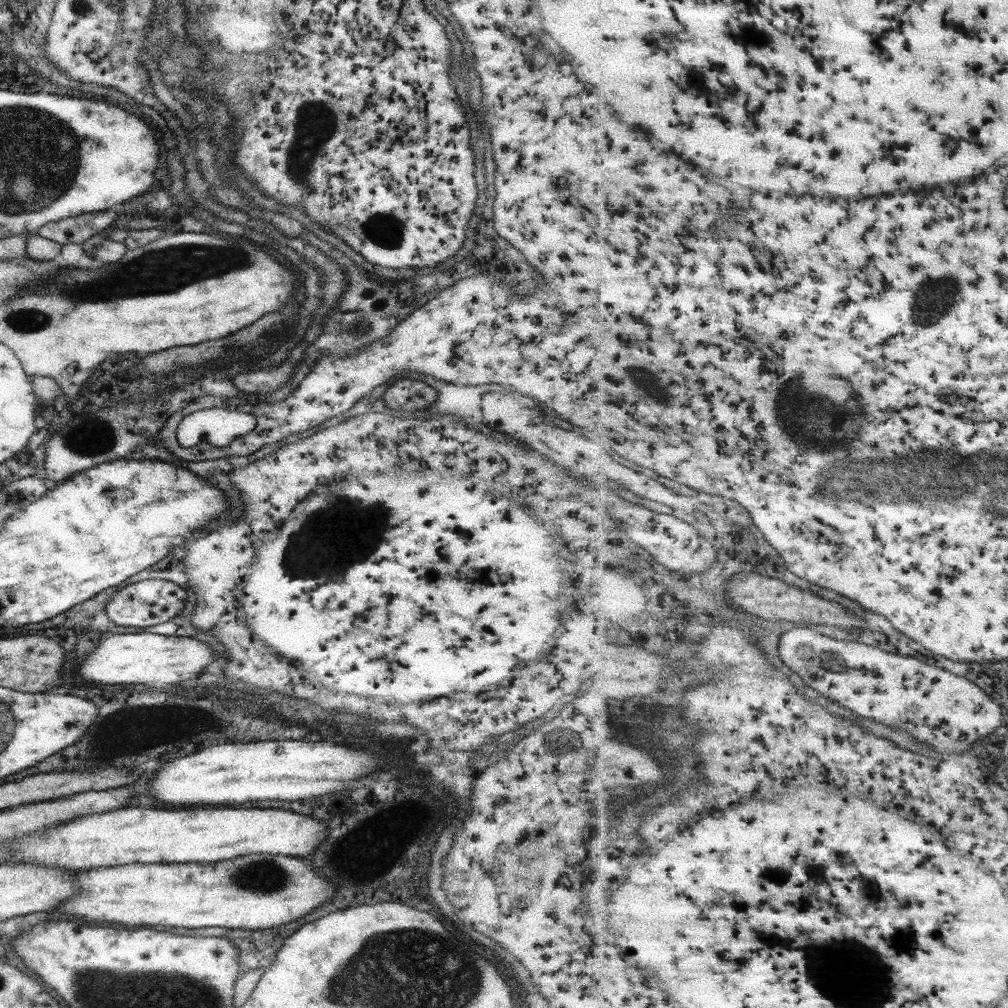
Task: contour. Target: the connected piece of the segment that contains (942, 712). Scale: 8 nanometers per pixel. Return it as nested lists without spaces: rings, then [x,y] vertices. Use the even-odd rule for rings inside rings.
[[[795,628],[783,634],[779,652],[793,672],[817,692],[827,694],[833,702],[839,702],[861,718],[903,728],[919,742],[943,754],[965,752],[1001,726],[1001,706],[975,682],[921,660],[895,656],[861,642],[839,642],[821,636],[813,628]],[[839,658],[843,664],[841,670],[835,672],[833,662],[839,662]]]

